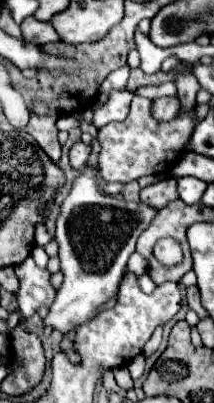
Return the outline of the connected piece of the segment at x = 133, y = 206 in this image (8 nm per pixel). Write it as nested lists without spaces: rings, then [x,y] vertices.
[[[87,167],[73,183],[73,189],[63,201],[61,215],[57,219],[55,241],[59,243],[59,259],[65,279],[57,291],[55,303],[43,319],[43,325],[61,333],[69,333],[81,323],[93,319],[97,309],[113,299],[139,235],[159,213],[155,207],[145,203],[127,203],[105,195],[93,173],[95,171]]]

